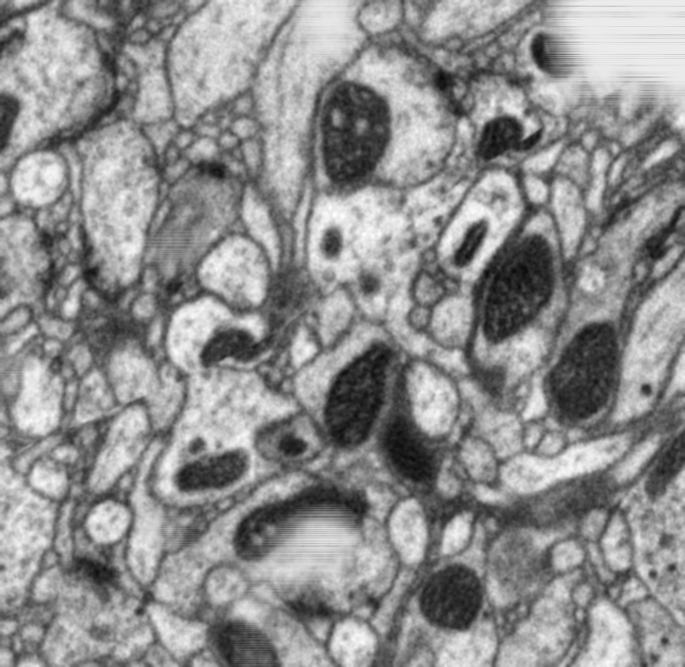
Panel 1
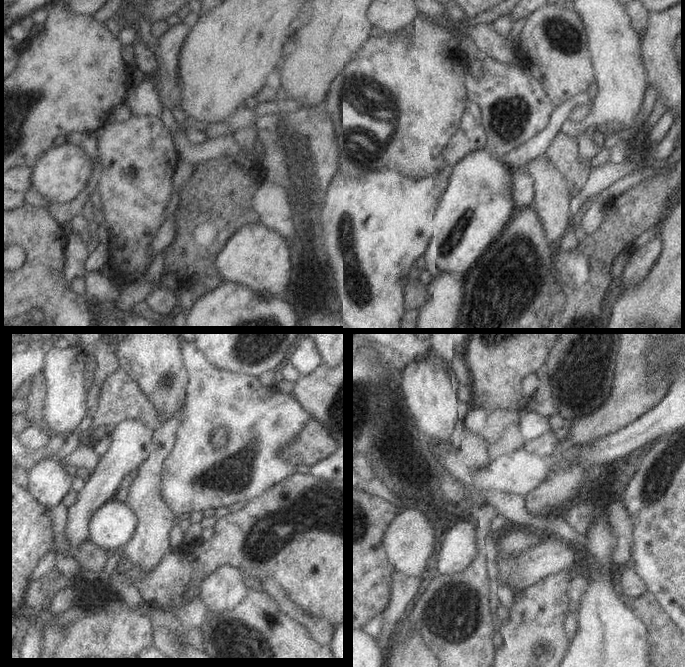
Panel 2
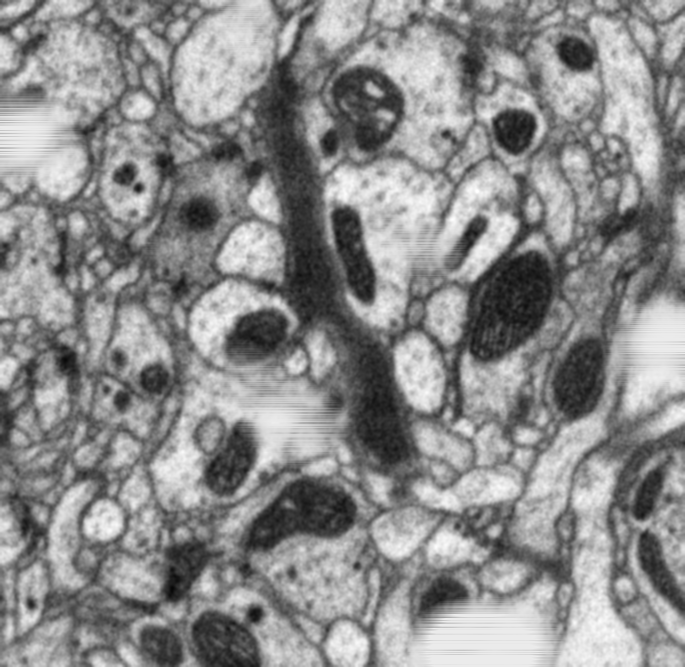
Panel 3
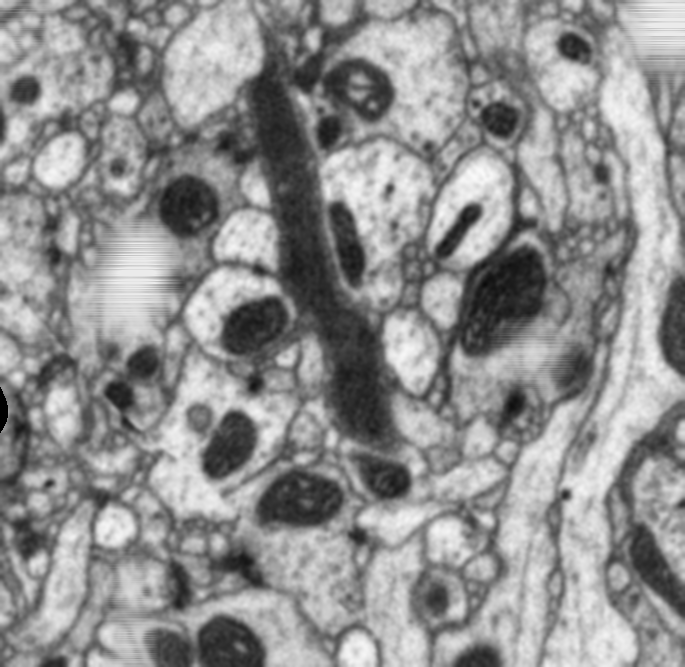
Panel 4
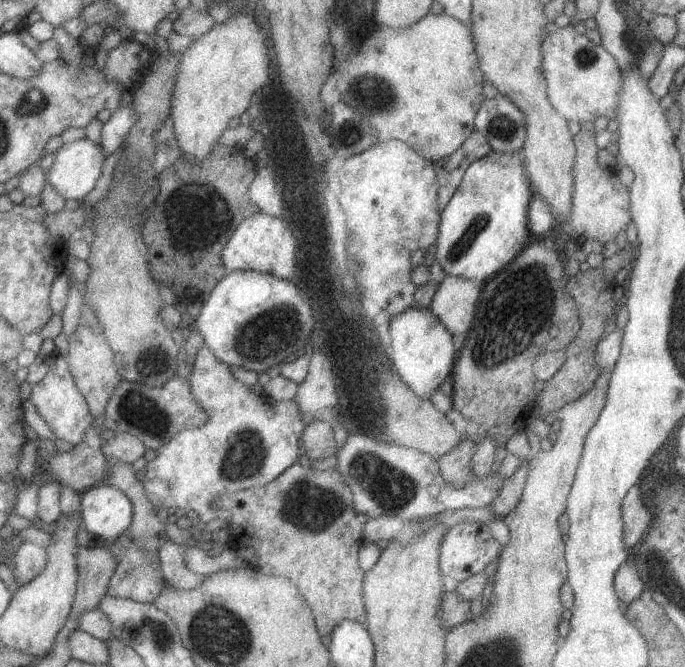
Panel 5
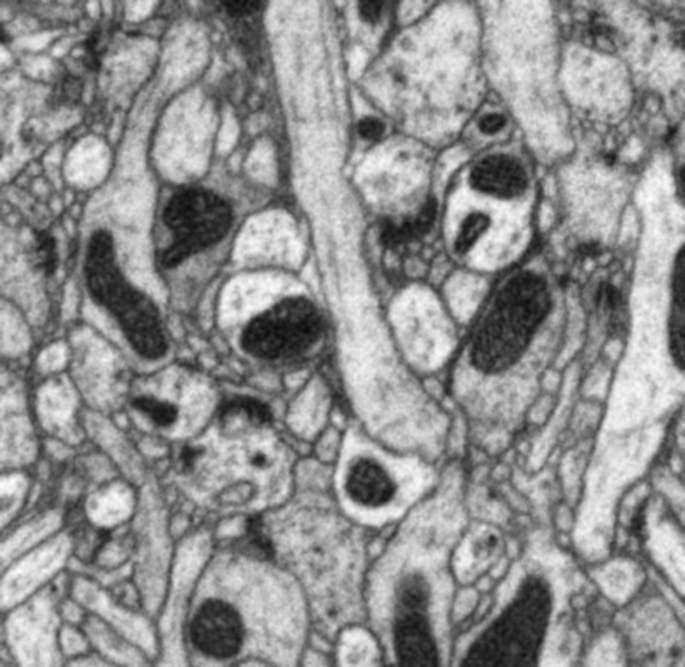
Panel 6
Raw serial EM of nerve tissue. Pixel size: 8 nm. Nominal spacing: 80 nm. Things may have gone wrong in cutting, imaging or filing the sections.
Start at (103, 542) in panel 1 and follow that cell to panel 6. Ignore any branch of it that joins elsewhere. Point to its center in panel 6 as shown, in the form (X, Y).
(107, 506)

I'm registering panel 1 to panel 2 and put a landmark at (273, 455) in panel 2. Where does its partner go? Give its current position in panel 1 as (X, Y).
(271, 449)

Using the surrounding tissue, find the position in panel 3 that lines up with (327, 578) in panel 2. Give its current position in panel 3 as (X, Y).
(314, 579)

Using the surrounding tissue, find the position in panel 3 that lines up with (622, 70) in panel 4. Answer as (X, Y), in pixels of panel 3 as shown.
(631, 80)

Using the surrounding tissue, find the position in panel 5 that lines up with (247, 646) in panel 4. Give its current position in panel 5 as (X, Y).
(238, 636)

